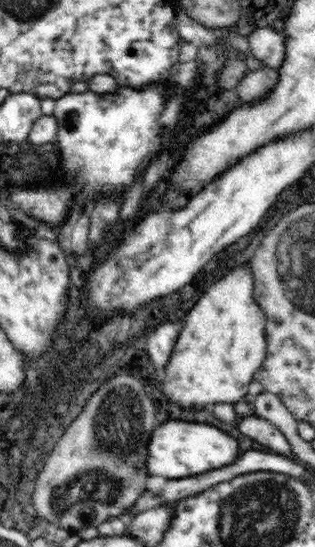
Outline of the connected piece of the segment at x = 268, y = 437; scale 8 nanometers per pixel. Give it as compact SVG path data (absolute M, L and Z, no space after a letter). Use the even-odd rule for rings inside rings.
M256 414L240 417L236 423L236 428L244 436L270 448L273 453L287 458L291 458L292 455L295 456L283 432L276 425Z

